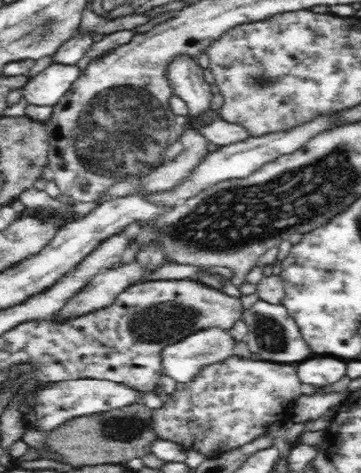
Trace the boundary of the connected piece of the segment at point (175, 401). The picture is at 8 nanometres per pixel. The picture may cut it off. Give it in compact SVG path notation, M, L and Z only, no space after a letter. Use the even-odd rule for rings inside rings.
M238 356L205 368L192 383L177 383L176 391L166 397L166 406L156 411L156 432L164 440L180 443L186 450L198 450L210 457L218 450L223 452L244 446L265 434L265 426L280 421L292 402L300 396L300 380L296 378L296 368L288 364L260 360L243 359Z

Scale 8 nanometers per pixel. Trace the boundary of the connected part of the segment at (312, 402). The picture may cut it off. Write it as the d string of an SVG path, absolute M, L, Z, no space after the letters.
M318 394L318 396L302 396L294 408L294 416L291 416L289 424L306 424L306 422L312 422L312 420L322 420L326 416L326 412L332 408L332 406L340 406L345 396L340 394L332 394L332 396L326 396L326 394Z

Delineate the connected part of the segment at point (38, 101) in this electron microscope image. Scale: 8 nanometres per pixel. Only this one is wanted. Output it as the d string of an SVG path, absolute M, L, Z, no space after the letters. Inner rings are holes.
M50 65L24 86L28 105L54 106L66 97L81 77L78 66Z

